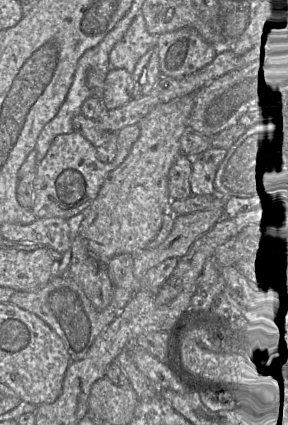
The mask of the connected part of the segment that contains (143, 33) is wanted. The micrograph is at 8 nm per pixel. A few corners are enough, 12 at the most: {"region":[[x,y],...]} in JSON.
{"region":[[140,13],[111,50],[110,67],[133,73],[156,45]]}

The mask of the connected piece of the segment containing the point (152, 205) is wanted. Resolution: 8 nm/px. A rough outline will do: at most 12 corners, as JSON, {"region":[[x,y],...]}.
{"region":[[194,94],[153,108],[84,212],[107,264],[147,248],[171,203]]}

